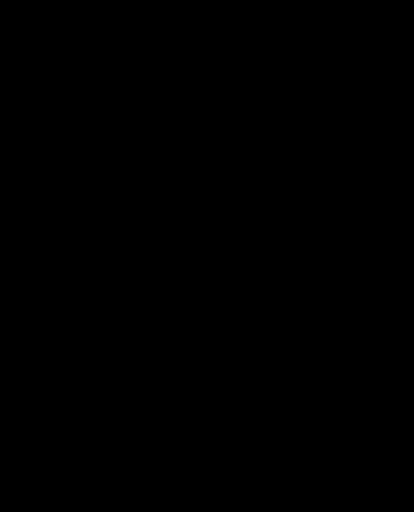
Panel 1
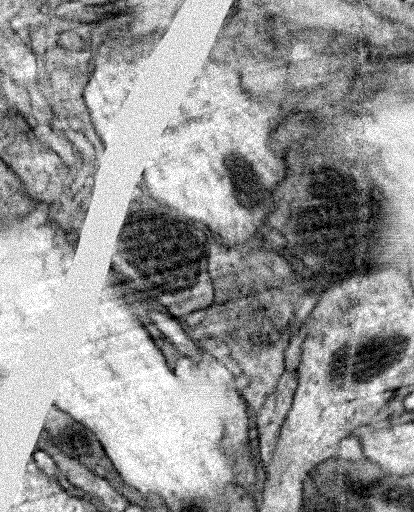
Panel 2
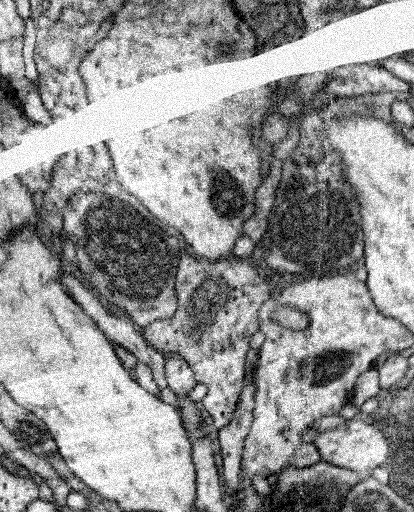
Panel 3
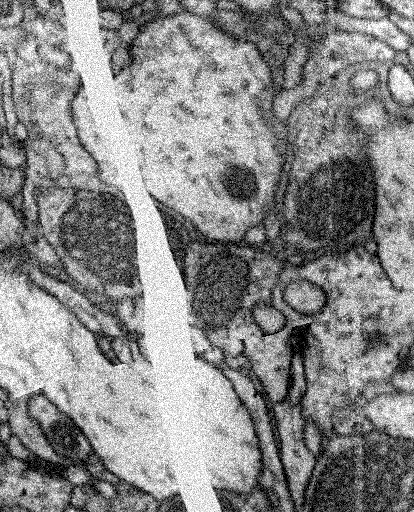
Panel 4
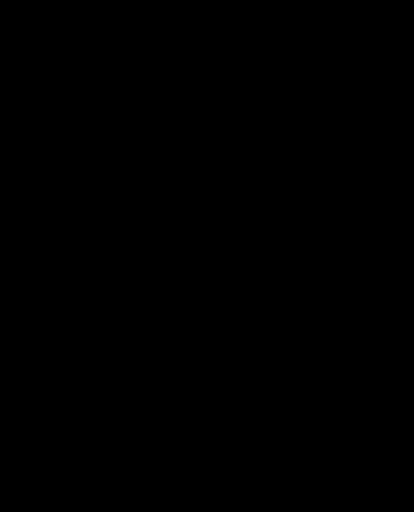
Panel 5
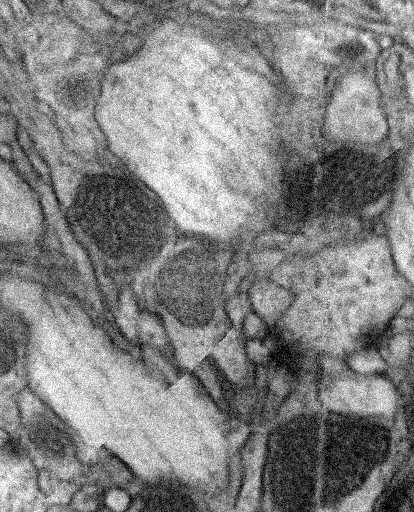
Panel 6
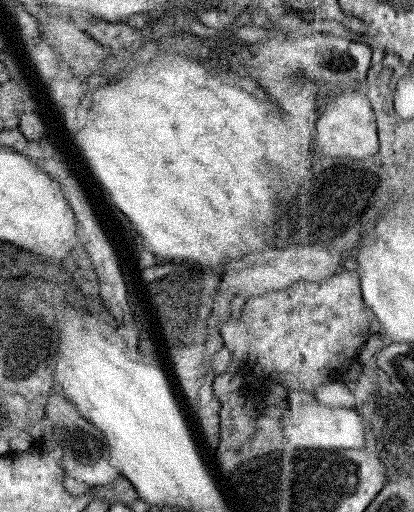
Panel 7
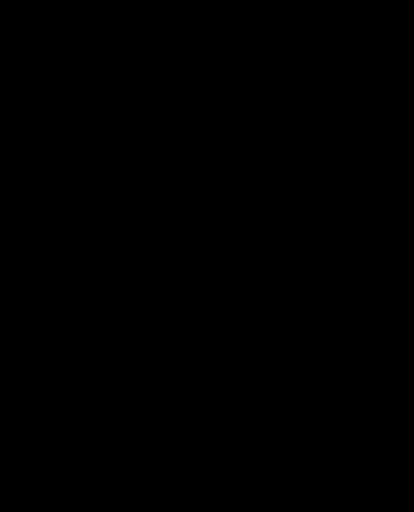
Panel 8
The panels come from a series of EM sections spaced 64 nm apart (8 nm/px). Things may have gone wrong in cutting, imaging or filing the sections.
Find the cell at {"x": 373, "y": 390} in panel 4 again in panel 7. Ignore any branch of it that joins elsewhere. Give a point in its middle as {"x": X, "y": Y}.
{"x": 297, "y": 396}

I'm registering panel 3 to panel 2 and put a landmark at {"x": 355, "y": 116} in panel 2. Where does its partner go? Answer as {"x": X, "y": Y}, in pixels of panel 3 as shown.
{"x": 323, "y": 119}

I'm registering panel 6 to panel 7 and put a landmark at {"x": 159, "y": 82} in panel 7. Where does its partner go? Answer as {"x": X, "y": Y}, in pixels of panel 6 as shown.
{"x": 176, "y": 61}

